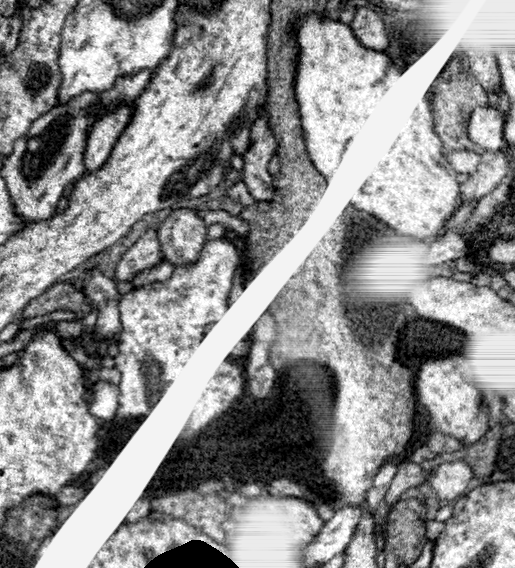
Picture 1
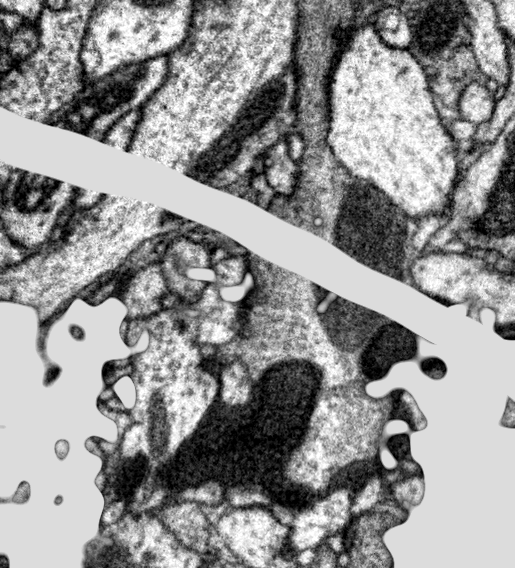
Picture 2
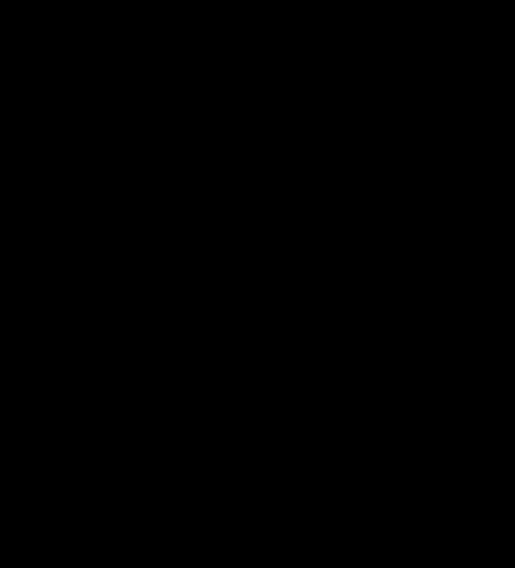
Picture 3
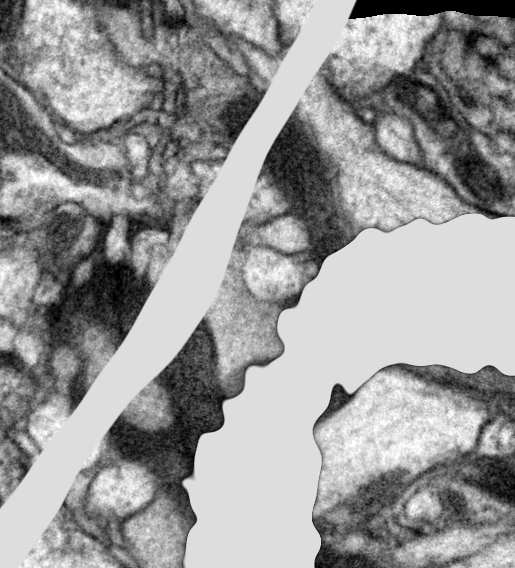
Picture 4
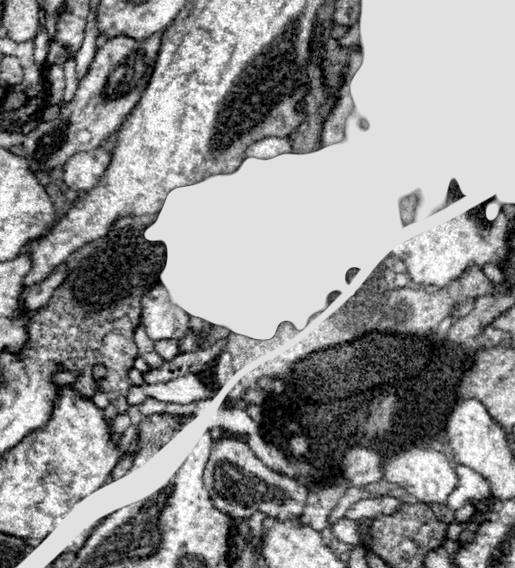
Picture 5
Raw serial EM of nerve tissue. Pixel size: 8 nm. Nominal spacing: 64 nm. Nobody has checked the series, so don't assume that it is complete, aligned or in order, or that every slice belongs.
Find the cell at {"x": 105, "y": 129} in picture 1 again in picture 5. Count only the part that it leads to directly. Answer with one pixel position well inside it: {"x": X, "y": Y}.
{"x": 84, "y": 170}

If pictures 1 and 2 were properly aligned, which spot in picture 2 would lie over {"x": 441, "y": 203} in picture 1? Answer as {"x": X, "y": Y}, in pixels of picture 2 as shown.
{"x": 434, "y": 171}

